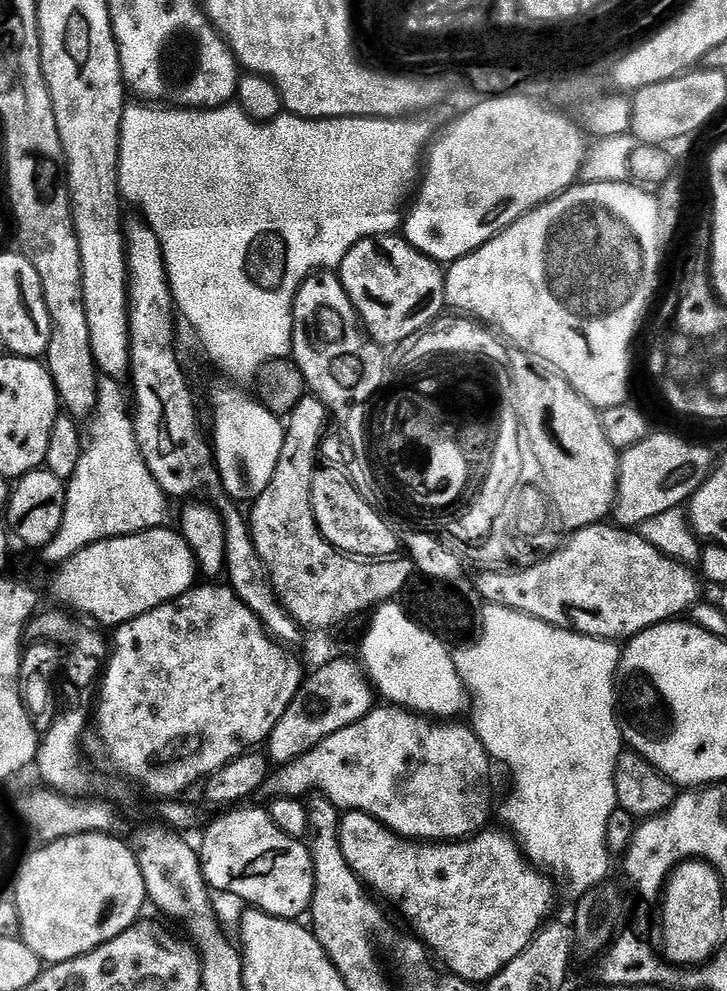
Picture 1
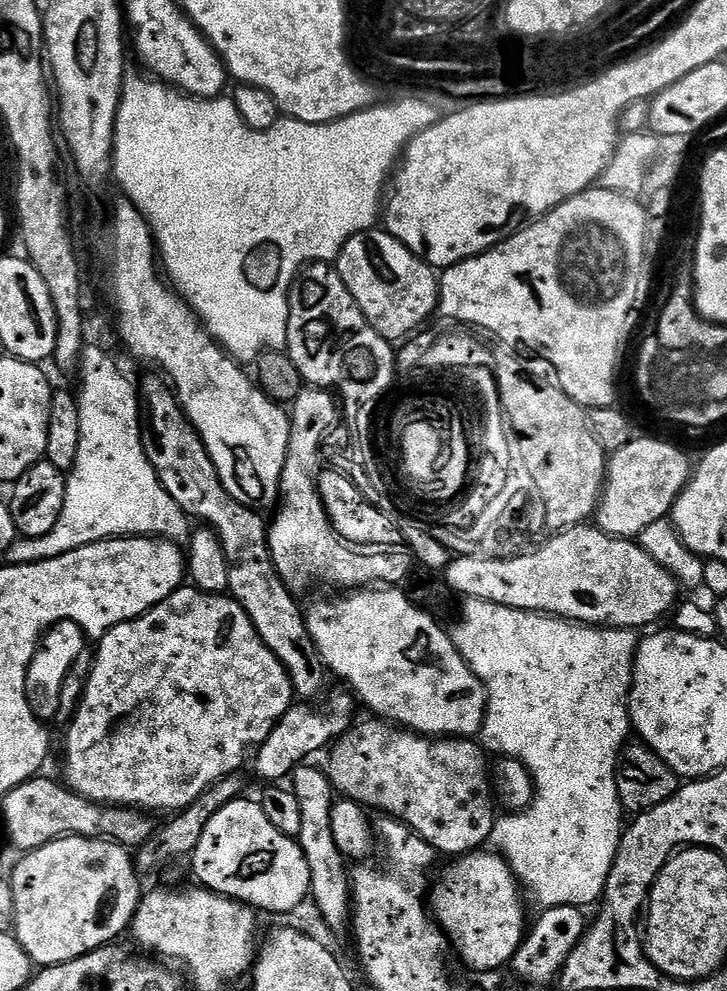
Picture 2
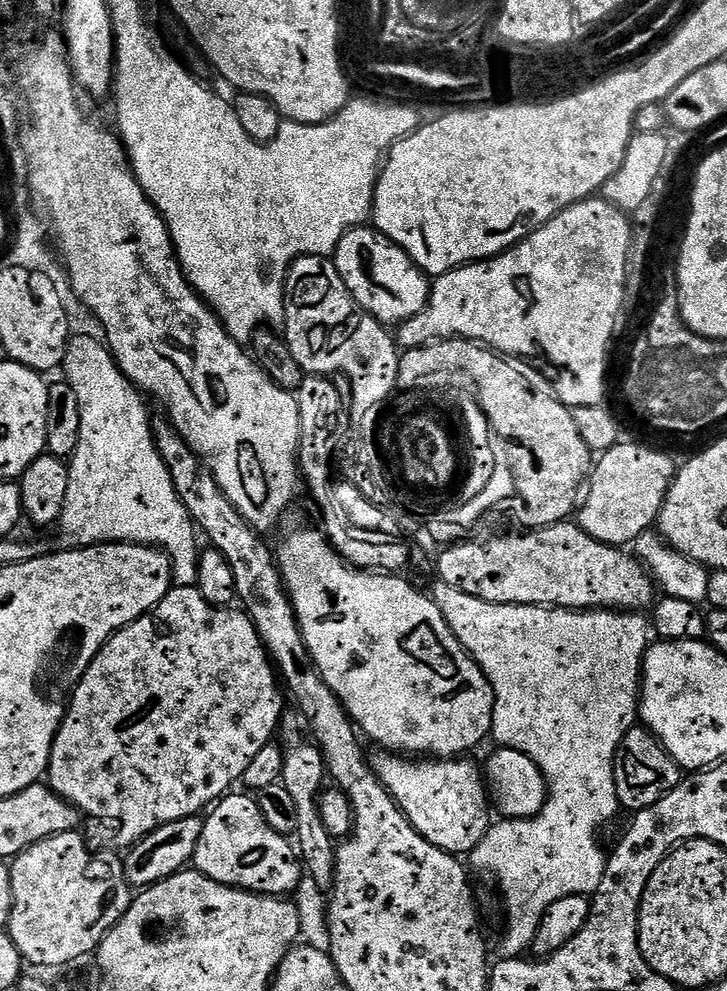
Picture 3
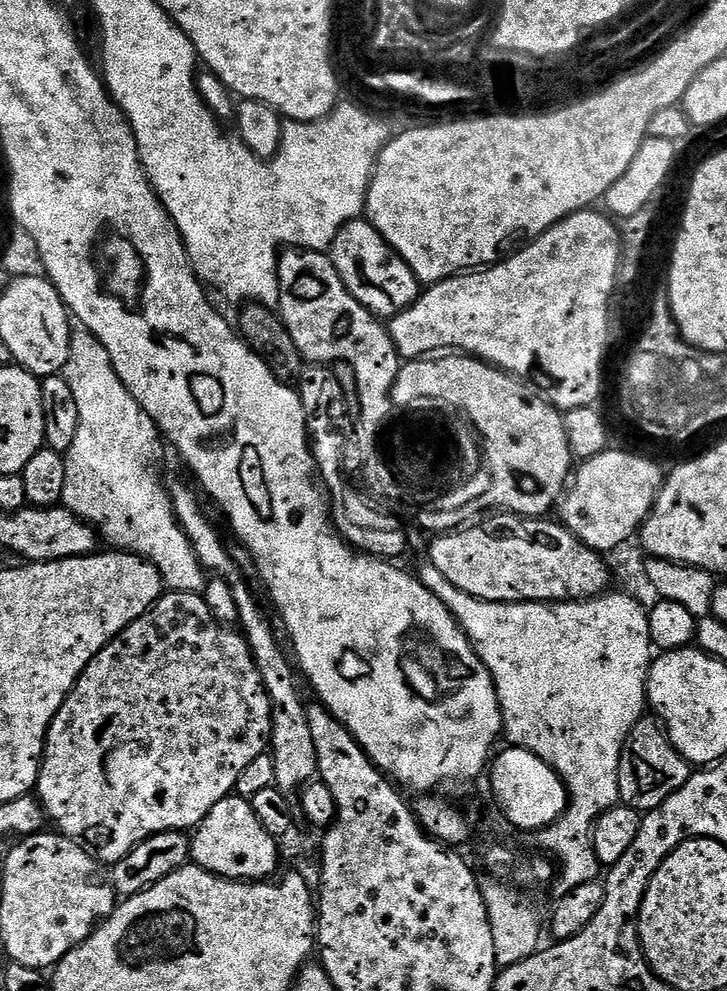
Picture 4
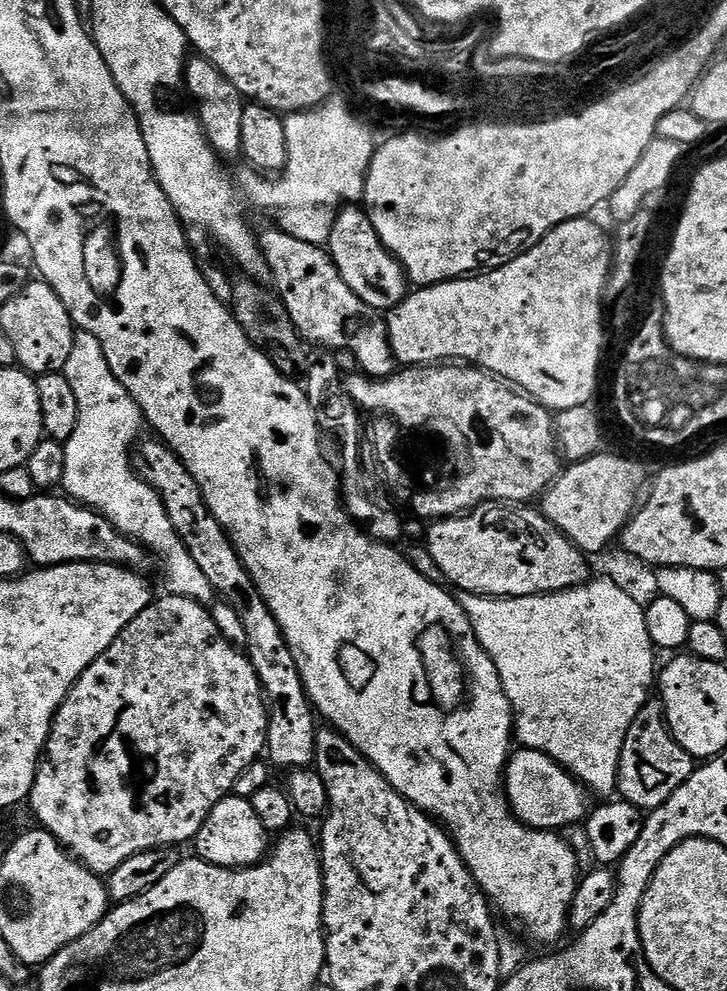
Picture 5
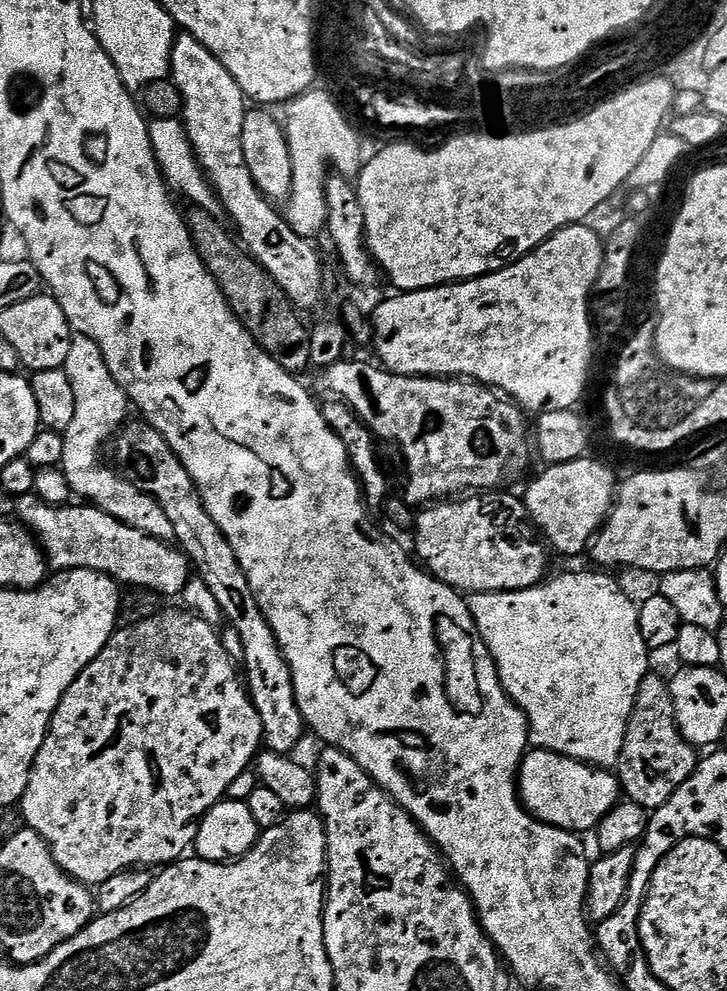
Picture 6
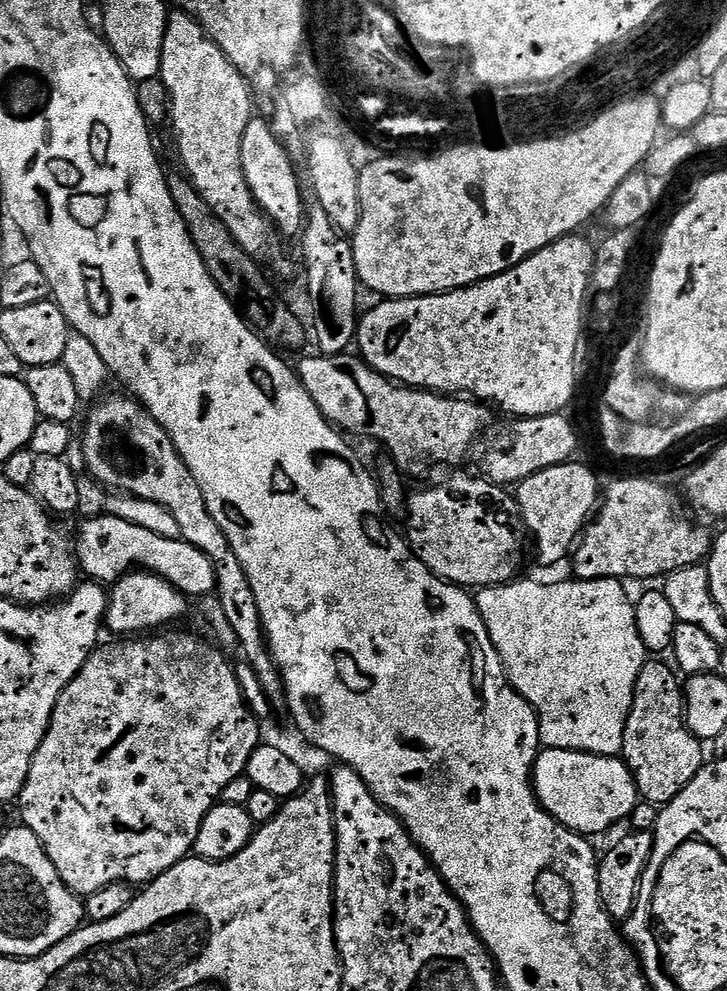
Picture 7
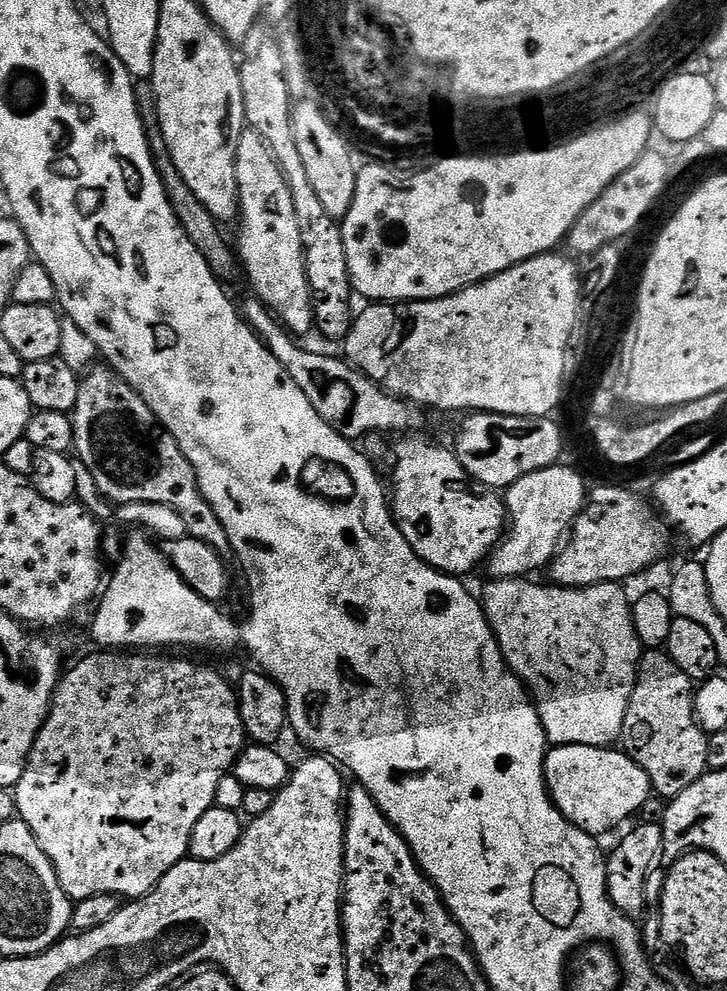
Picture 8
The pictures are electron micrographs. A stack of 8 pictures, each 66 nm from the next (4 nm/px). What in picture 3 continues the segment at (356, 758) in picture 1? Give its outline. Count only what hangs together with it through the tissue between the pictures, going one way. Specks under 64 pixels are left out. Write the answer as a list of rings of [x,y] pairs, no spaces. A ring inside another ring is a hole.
[[[387,750],[371,753],[372,773],[382,782],[382,786],[392,795],[394,802],[404,811],[406,818],[434,846],[443,852],[470,854],[486,838],[489,828],[494,823],[494,812],[490,807],[489,793],[482,775],[481,765],[472,758],[409,758]]]

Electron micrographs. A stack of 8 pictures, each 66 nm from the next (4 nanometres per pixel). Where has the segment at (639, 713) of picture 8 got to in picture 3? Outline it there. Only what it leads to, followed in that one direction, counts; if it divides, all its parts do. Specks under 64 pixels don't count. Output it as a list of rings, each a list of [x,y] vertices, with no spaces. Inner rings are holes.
[[[634,726],[622,738],[616,751],[614,762],[614,778],[616,779],[616,793],[620,799],[621,809],[635,814],[643,808],[654,806],[670,790],[679,786],[682,779],[682,770],[670,758],[668,751],[657,742],[655,734],[643,726]]]

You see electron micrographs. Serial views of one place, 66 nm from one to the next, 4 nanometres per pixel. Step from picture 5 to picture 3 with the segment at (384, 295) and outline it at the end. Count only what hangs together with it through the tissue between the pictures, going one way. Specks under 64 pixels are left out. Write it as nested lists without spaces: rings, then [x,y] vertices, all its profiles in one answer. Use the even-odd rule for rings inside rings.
[[[372,226],[352,228],[340,239],[334,263],[346,290],[357,304],[369,312],[379,324],[399,326],[414,318],[428,304],[429,277],[403,252],[391,238]]]

